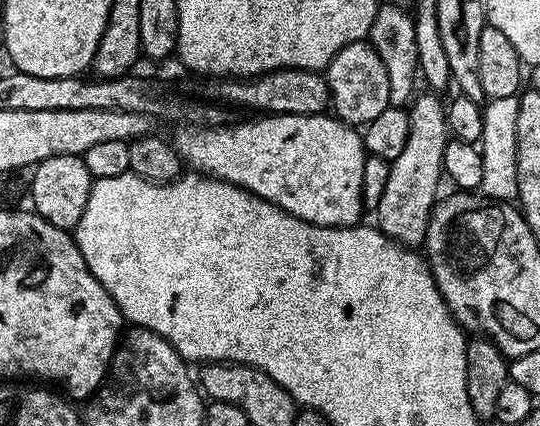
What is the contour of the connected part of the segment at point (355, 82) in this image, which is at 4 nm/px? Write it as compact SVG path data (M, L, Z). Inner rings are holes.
M364 40L342 46L337 52L337 56L333 56L333 60L327 65L325 77L331 89L331 104L334 117L341 122L346 122L349 126L356 128L366 127L368 122L377 120L377 116L381 116L381 112L385 112L387 107L391 105L389 74L381 56L370 41Z

